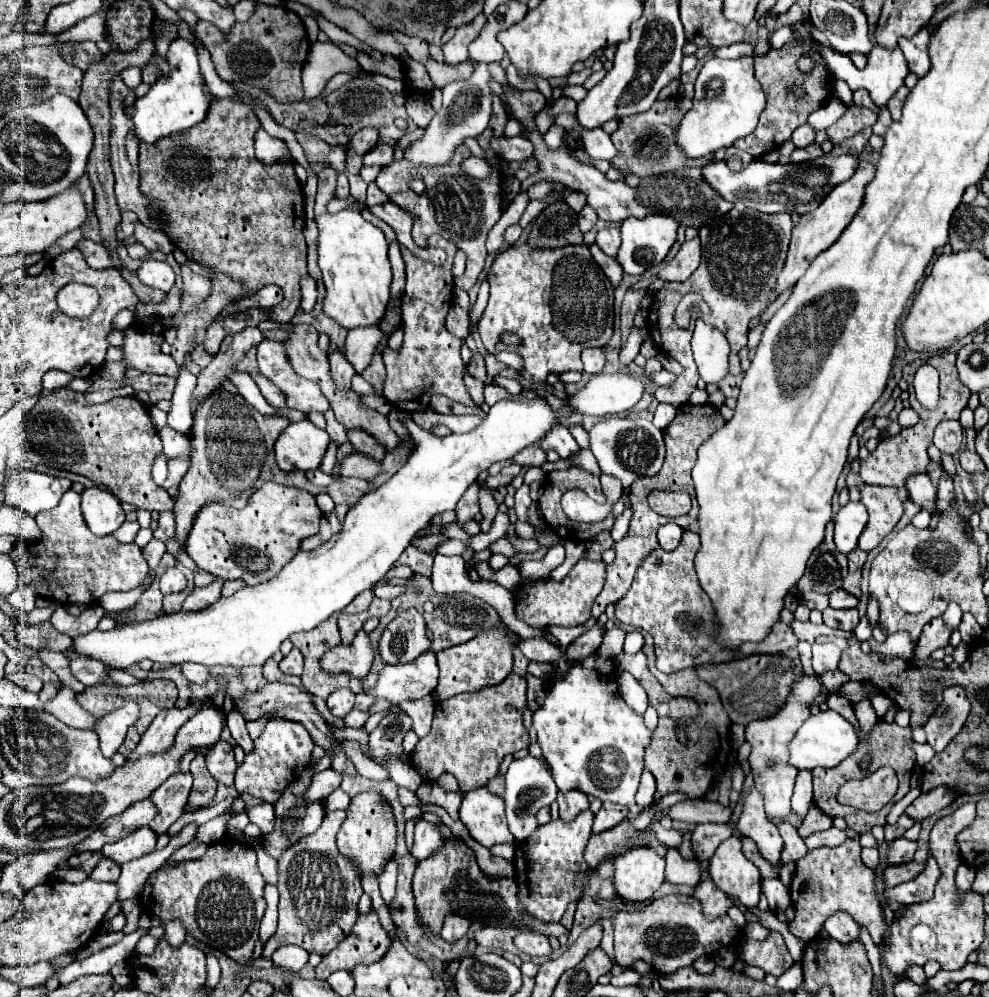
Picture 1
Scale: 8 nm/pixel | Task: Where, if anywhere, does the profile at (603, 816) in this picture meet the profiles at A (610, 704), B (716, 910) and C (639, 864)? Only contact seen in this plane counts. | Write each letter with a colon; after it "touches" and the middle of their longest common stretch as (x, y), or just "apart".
A: touches (619, 804)
B: apart
C: apart

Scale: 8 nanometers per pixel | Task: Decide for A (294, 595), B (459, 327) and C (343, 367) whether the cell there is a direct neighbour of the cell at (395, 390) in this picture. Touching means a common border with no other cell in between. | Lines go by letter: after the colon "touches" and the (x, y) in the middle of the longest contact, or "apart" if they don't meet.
A: touches (404, 410)
B: touches (447, 328)
C: apart

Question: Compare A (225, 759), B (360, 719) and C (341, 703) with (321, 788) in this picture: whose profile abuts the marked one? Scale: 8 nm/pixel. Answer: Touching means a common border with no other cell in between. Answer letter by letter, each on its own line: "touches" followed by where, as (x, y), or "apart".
A: apart
B: apart
C: apart

